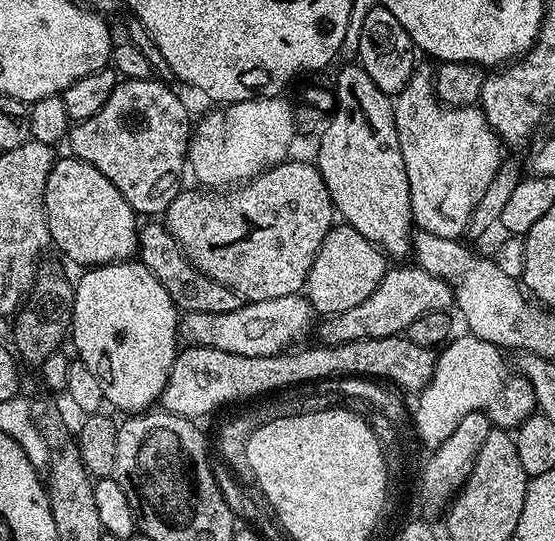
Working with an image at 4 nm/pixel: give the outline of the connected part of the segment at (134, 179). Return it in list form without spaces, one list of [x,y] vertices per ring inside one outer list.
[[[160,79],[147,81],[118,80],[107,103],[91,115],[91,119],[76,122],[69,129],[67,144],[69,143],[72,156],[81,161],[91,163],[95,171],[107,175],[111,183],[115,183],[117,190],[127,199],[133,212],[138,215],[164,214],[167,206],[182,192],[181,172],[186,172],[189,156],[189,138],[191,136],[191,121],[185,105],[169,90],[170,86]]]

